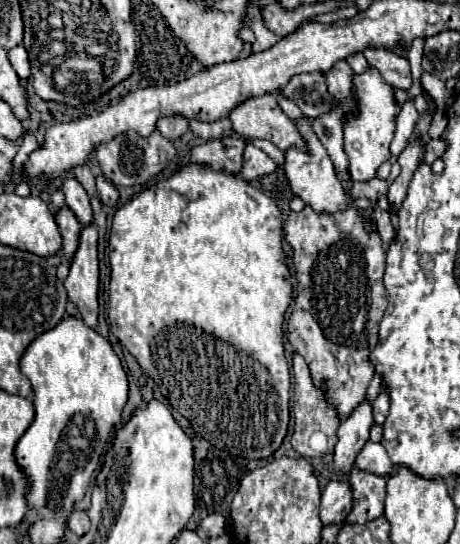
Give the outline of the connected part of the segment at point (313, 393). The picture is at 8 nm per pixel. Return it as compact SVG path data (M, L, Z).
M294 355L292 369L294 369L294 419L296 419L294 435L292 435L292 447L302 457L318 457L318 455L322 455L318 451L312 451L310 449L310 435L316 433L316 431L320 431L320 433L324 433L328 437L328 453L332 453L334 451L334 445L336 445L336 429L340 425L338 411L336 411L334 405L328 403L326 389L314 385L306 361L298 361L298 355Z

